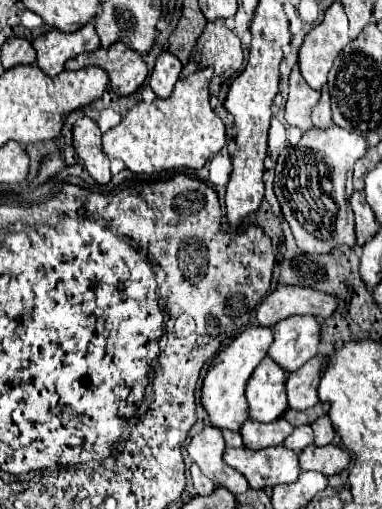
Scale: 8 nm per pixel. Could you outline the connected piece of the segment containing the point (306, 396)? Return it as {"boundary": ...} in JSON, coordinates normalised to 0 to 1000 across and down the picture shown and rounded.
{"boundary":[[[830,695],[804,715],[793,715],[777,731],[757,735],[757,743],[751,743],[757,802],[809,806],[835,790],[830,754],[835,754],[835,735],[840,735],[846,711],[851,711],[851,703],[840,695]]]}

